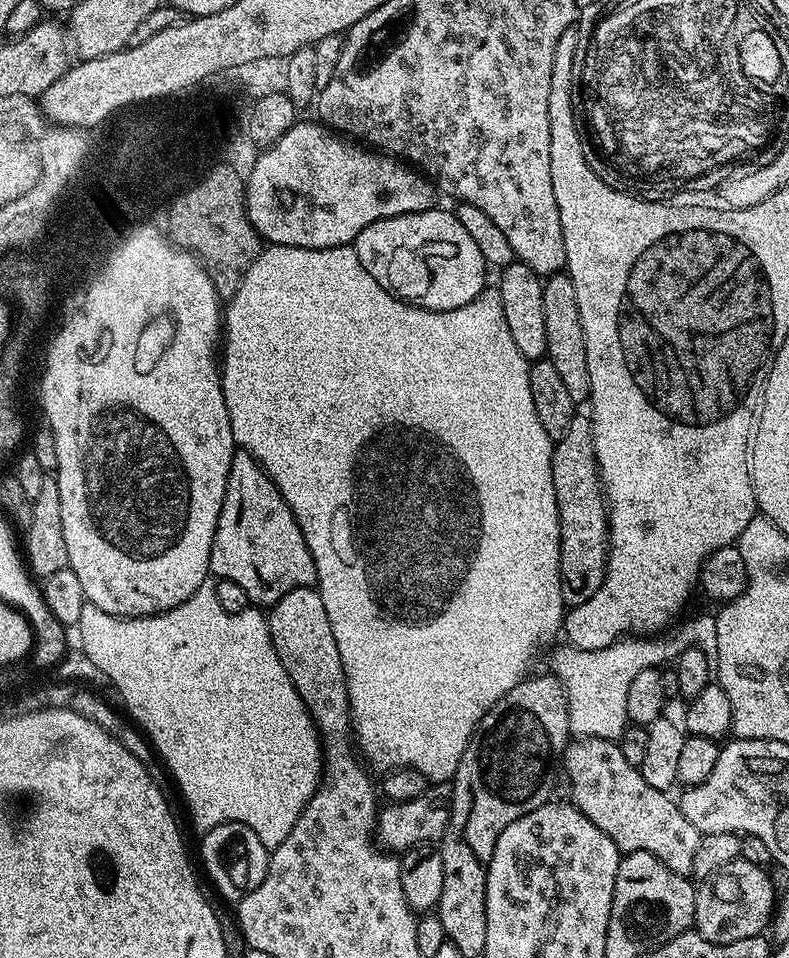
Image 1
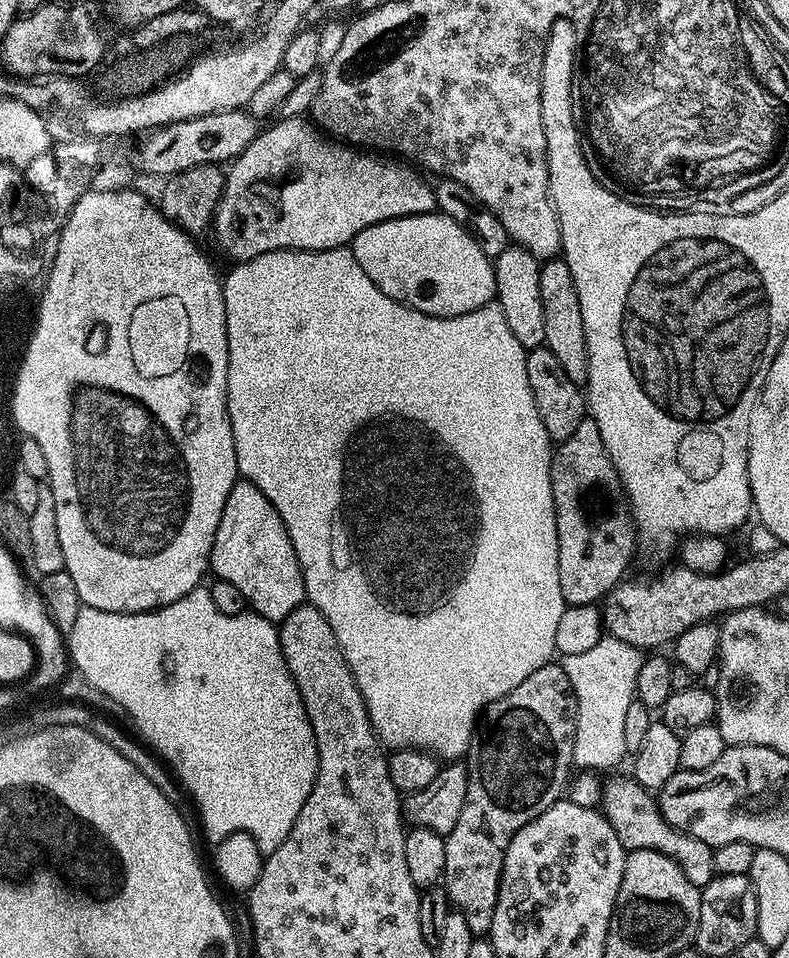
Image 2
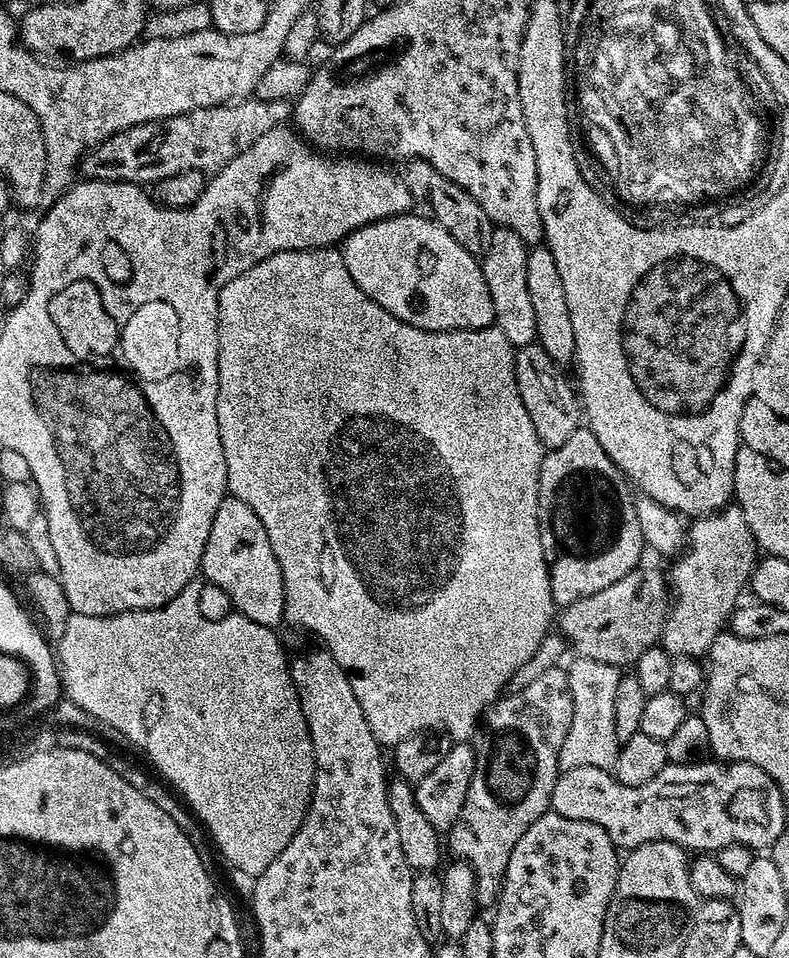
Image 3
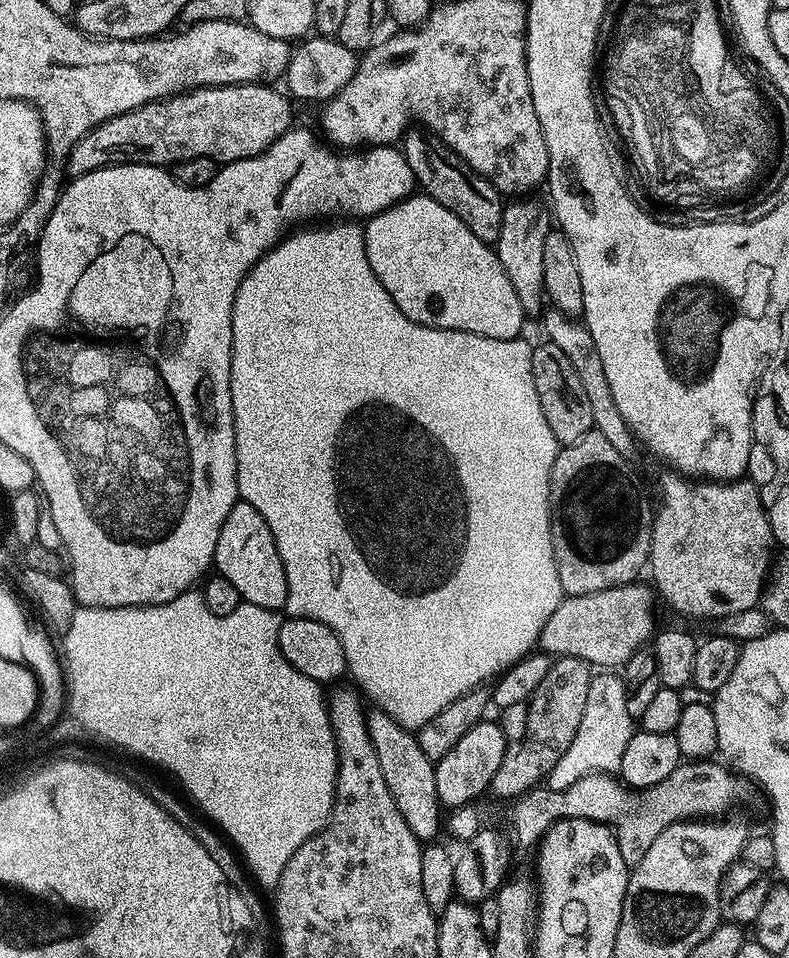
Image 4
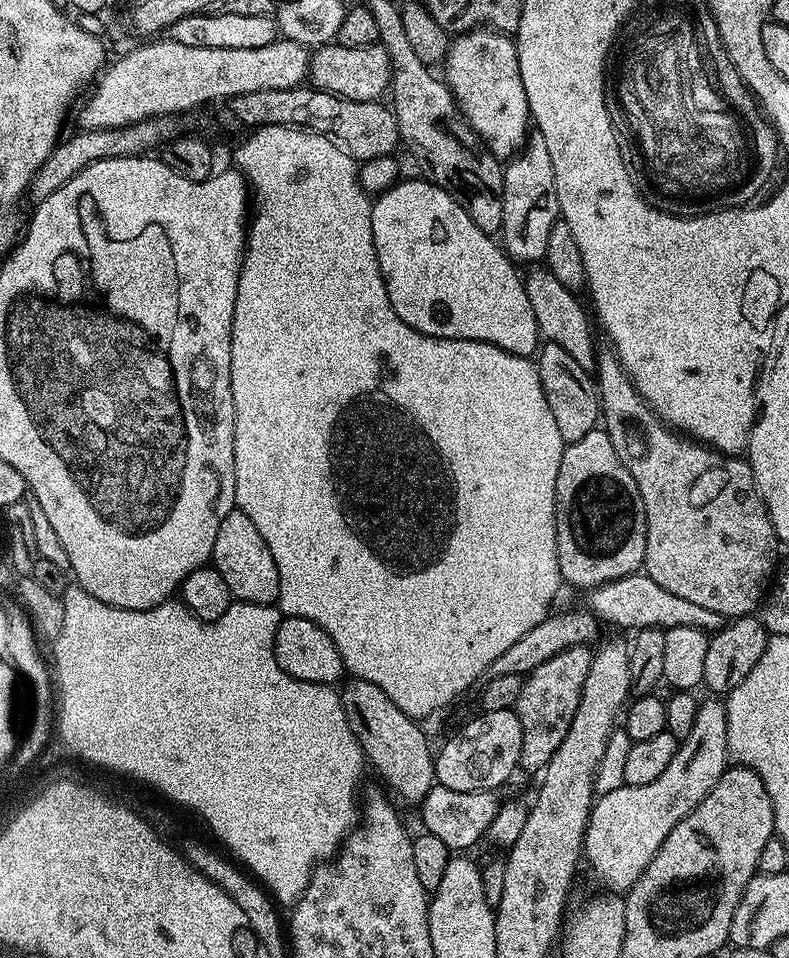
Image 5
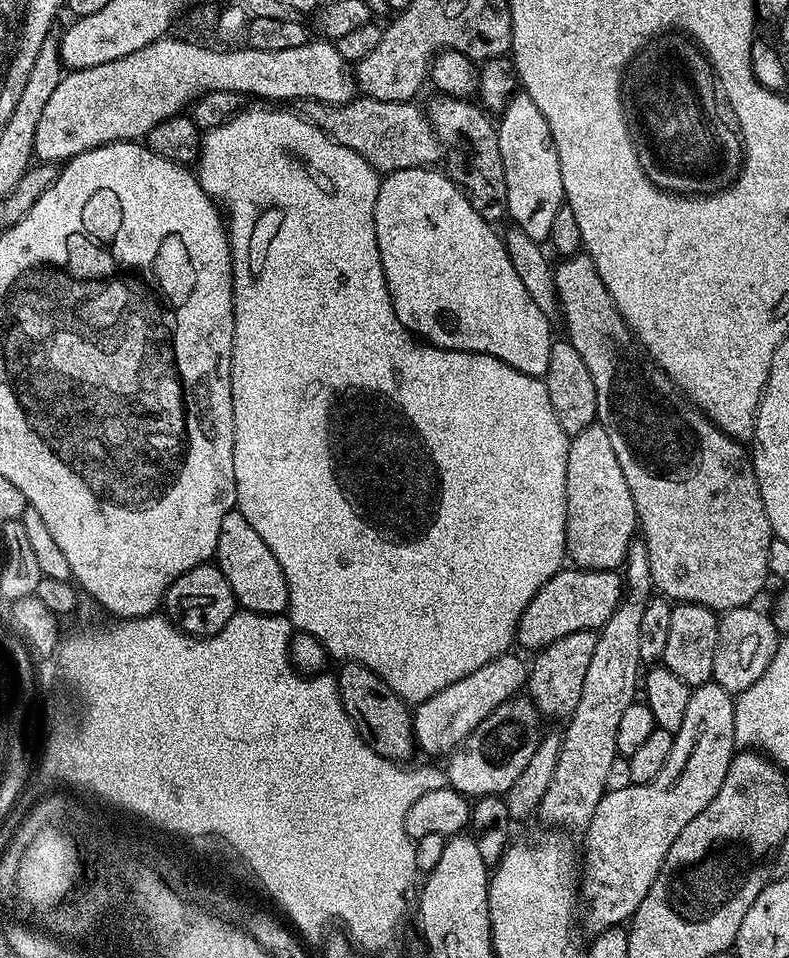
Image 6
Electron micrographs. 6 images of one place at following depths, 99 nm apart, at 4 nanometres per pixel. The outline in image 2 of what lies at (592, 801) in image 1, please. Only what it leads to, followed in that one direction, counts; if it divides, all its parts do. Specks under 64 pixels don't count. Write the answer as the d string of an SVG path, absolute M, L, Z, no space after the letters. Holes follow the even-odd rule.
M616 776L613 780L605 779L603 781L599 803L599 807L610 822L610 826L614 826L624 849L645 848L662 852L675 861L682 870L682 874L686 874L686 878L694 887L705 888L711 882L712 877L717 875L712 857L714 849L698 838L671 828L660 812L659 803L654 799L653 793L649 789L643 788L635 778L625 776Z

